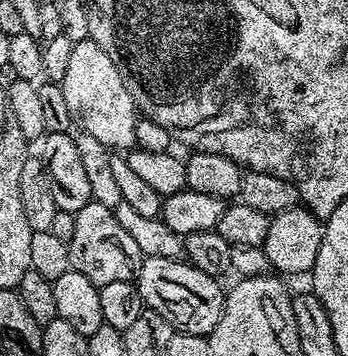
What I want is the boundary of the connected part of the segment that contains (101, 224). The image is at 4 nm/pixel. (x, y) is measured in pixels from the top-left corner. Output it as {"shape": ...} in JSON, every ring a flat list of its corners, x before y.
{"shape":[[91,201,75,212,73,220,75,233,71,233,71,241,68,243,69,265,72,270,83,273,87,281,99,288,111,285,111,281,136,280,143,256,139,245,135,245,133,238,124,231,123,225,119,225,113,215,113,208]]}

